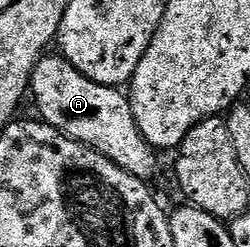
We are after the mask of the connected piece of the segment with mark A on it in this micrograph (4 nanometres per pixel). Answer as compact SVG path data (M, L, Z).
M44 55L39 59L30 79L29 92L38 108L37 116L76 143L112 159L112 163L128 171L128 175L147 183L153 182L153 177L158 173L159 154L140 135L129 96L113 85L96 84L76 71L76 67L72 67L72 63L65 57L50 56Z

